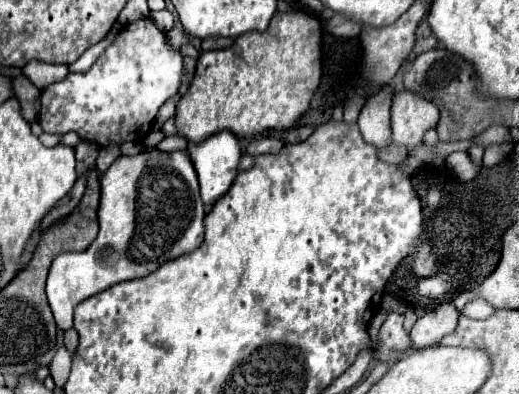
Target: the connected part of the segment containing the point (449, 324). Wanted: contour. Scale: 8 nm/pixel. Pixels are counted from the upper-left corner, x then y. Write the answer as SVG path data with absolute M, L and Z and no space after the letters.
M452 301L440 303L434 311L426 311L410 329L410 339L414 341L414 347L416 349L432 347L438 339L454 331L458 323L458 315L460 311L454 309Z

